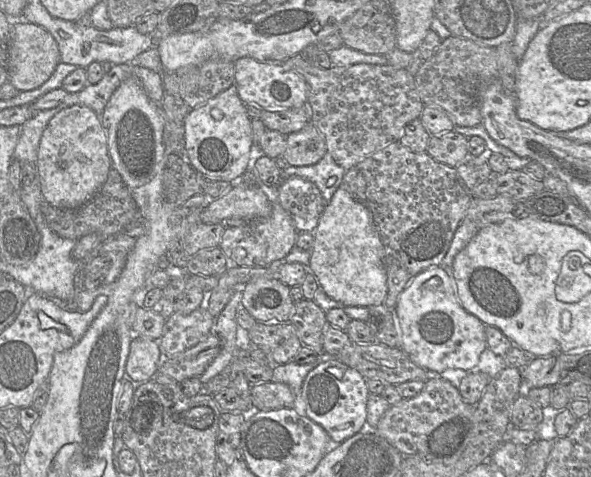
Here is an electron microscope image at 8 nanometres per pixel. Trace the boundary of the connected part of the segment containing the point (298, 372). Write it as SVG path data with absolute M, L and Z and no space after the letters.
M319 356L318 360L305 365L300 365L294 361L291 361L287 364L277 366L274 369L274 373L270 382L285 383L293 390L296 395L293 408L300 415L305 416L305 406L301 396L303 383L308 374L321 362L322 360Z

